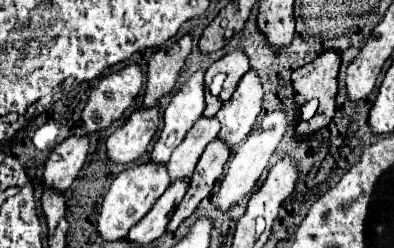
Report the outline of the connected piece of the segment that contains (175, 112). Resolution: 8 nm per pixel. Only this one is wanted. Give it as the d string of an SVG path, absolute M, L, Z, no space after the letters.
M195 71L177 93L173 93L169 107L165 109L165 125L163 131L153 147L151 161L155 163L167 163L171 157L171 151L183 141L183 135L189 131L191 123L195 123L197 117L201 117L205 109L205 91L203 91L203 77L205 71Z

